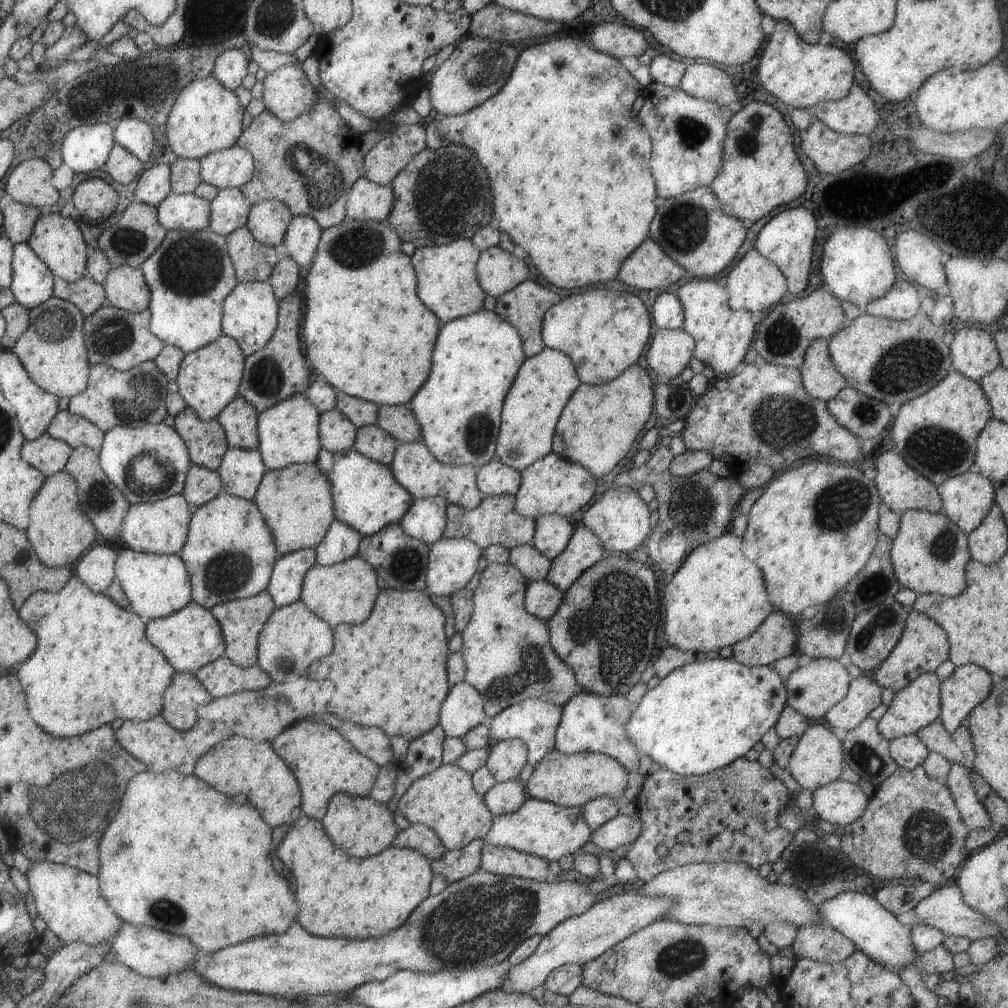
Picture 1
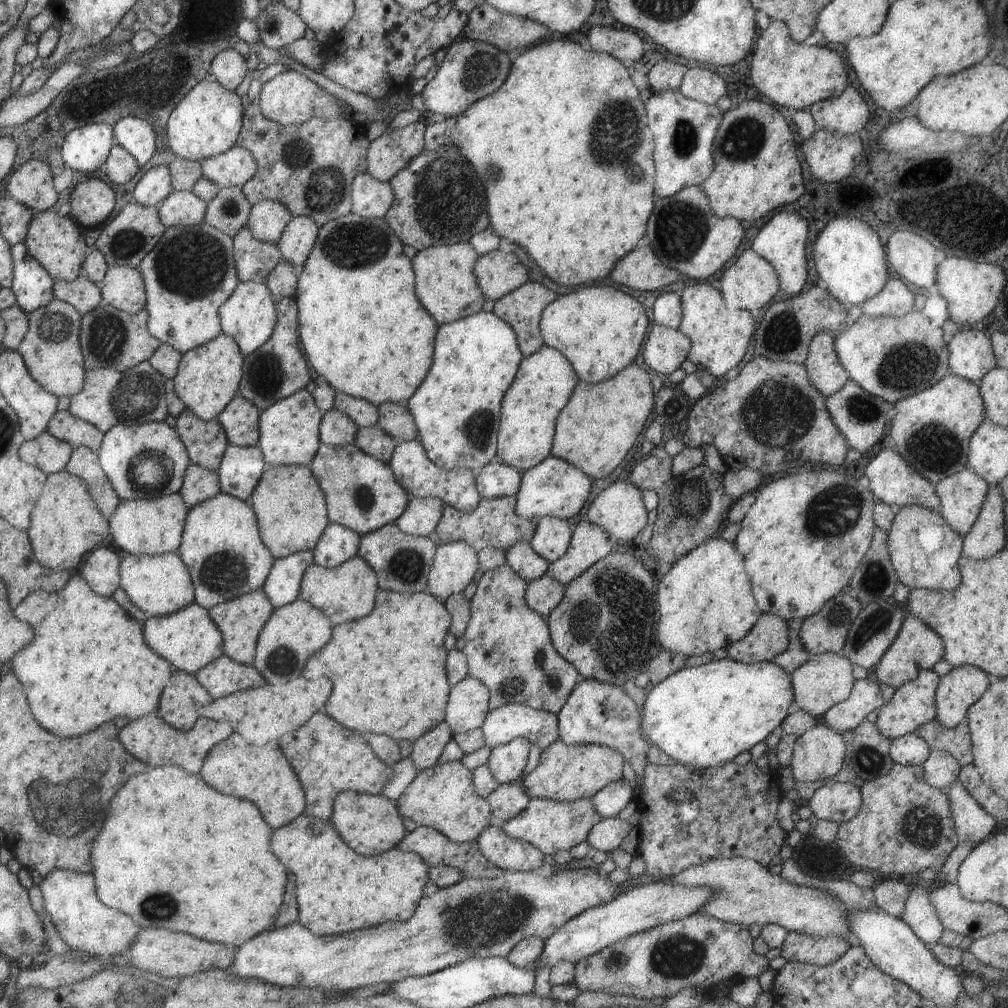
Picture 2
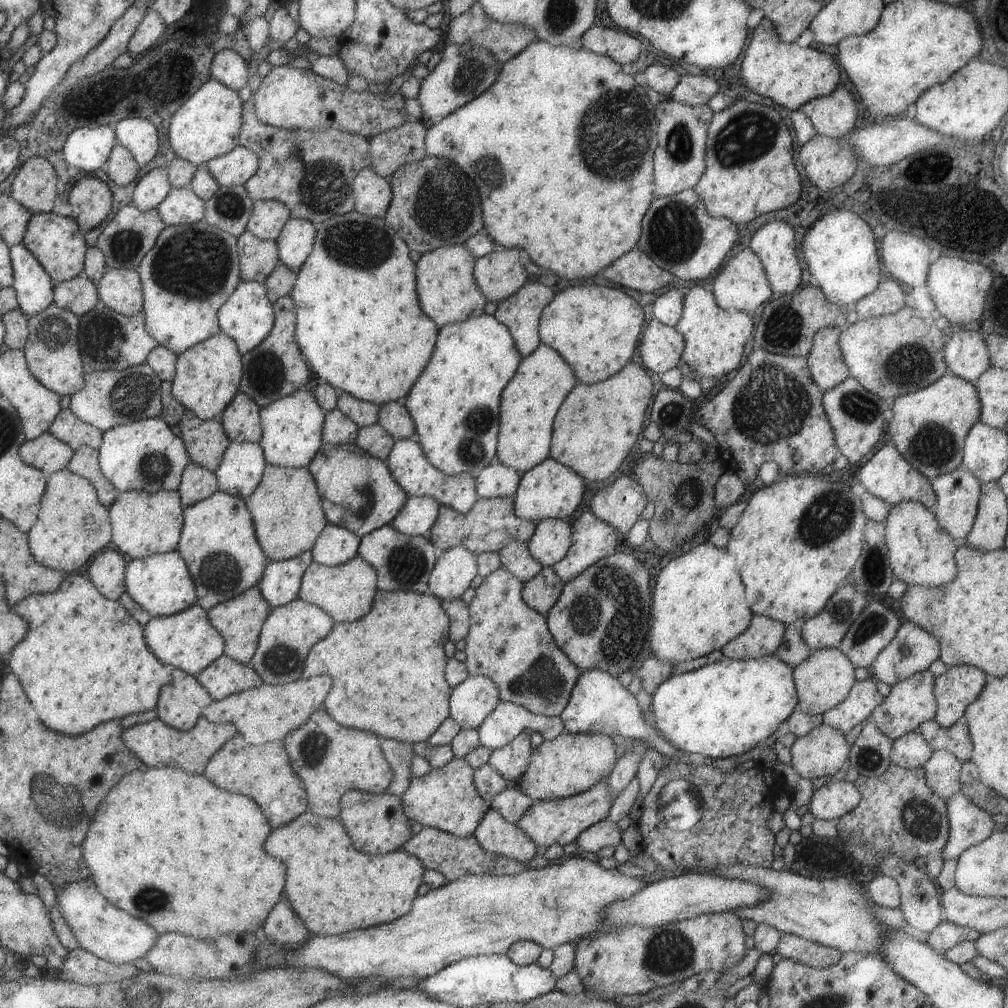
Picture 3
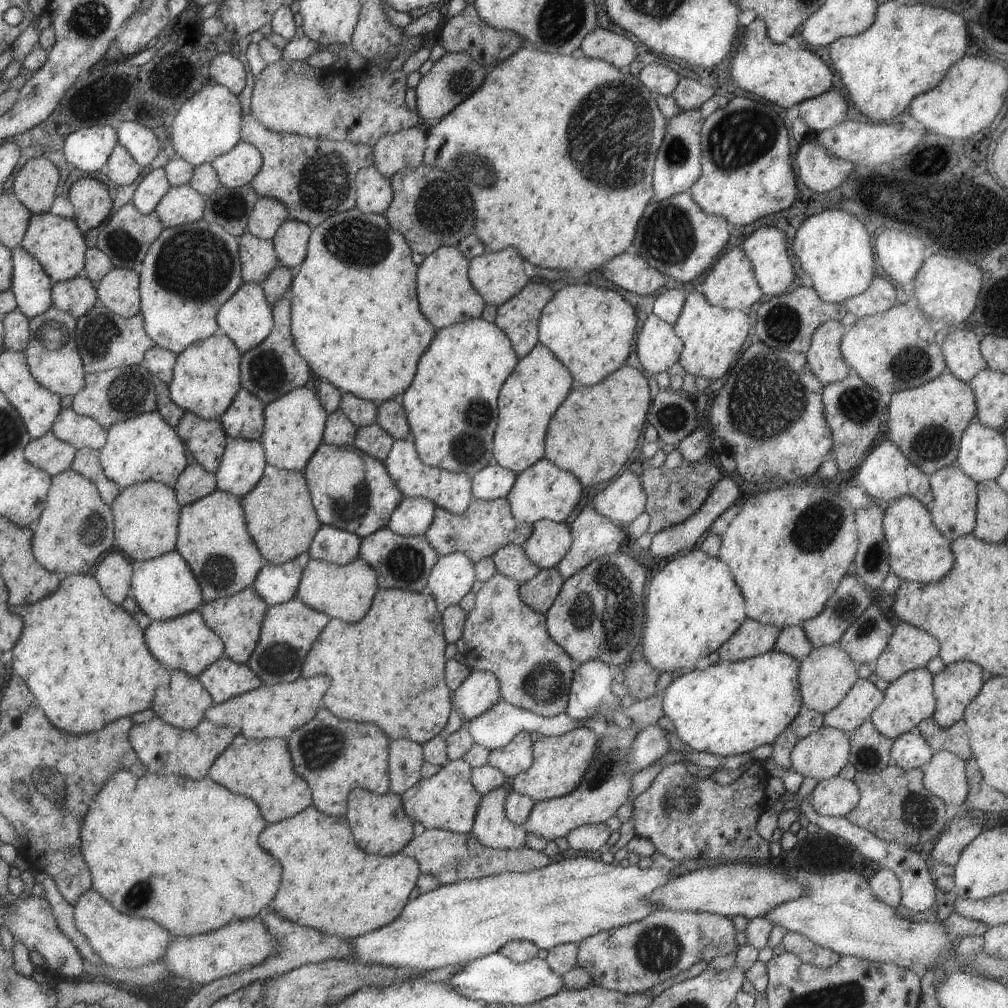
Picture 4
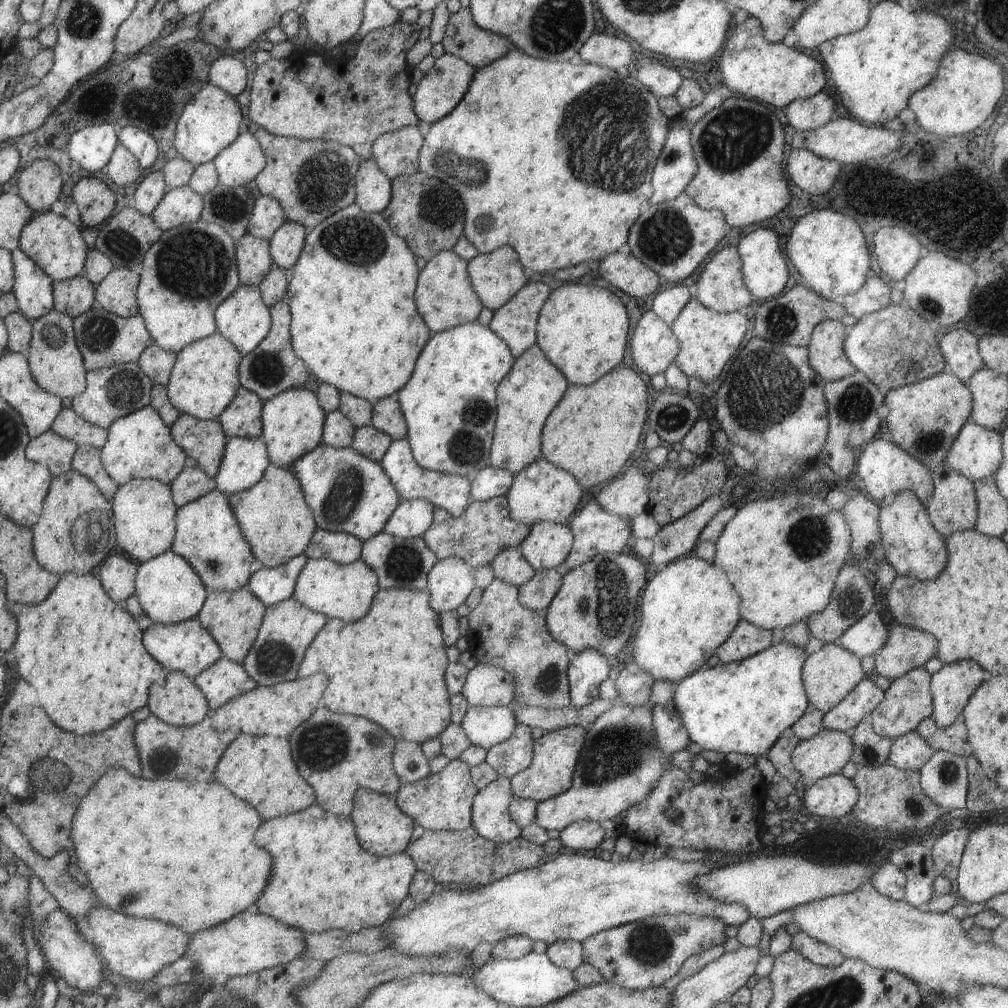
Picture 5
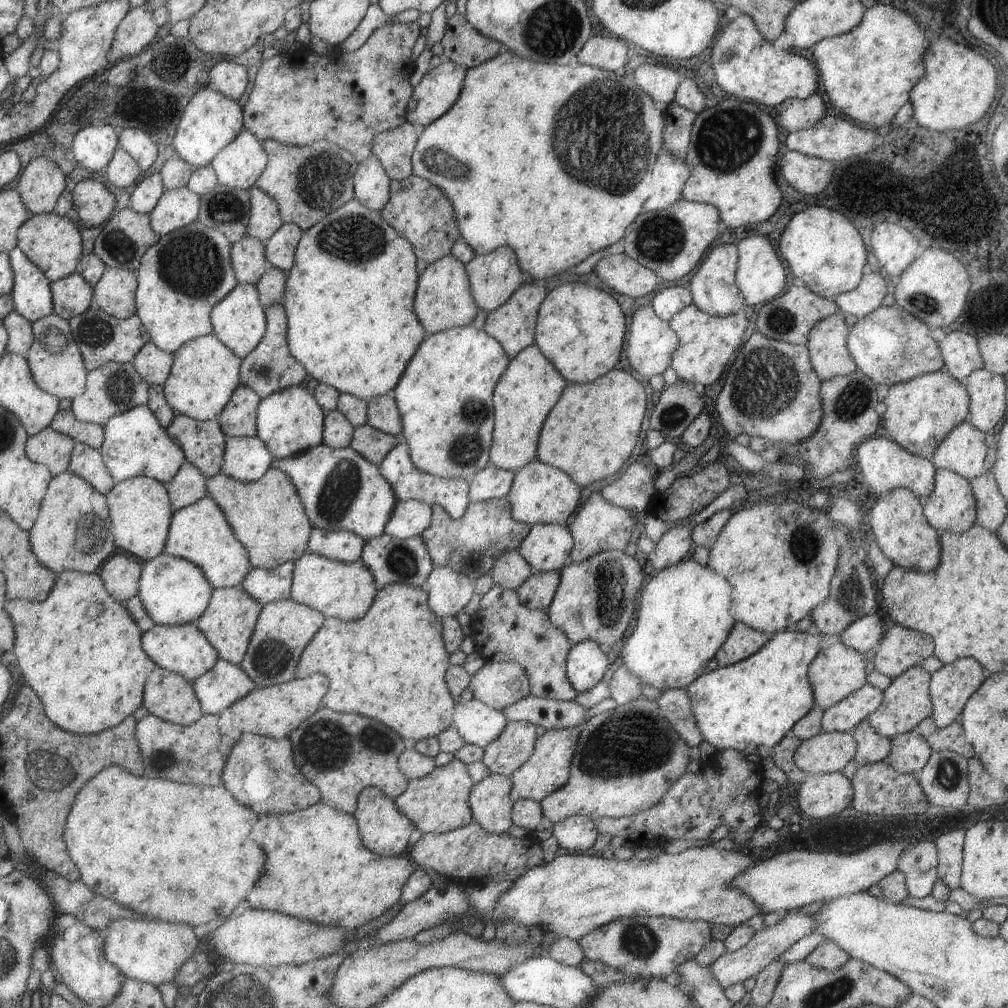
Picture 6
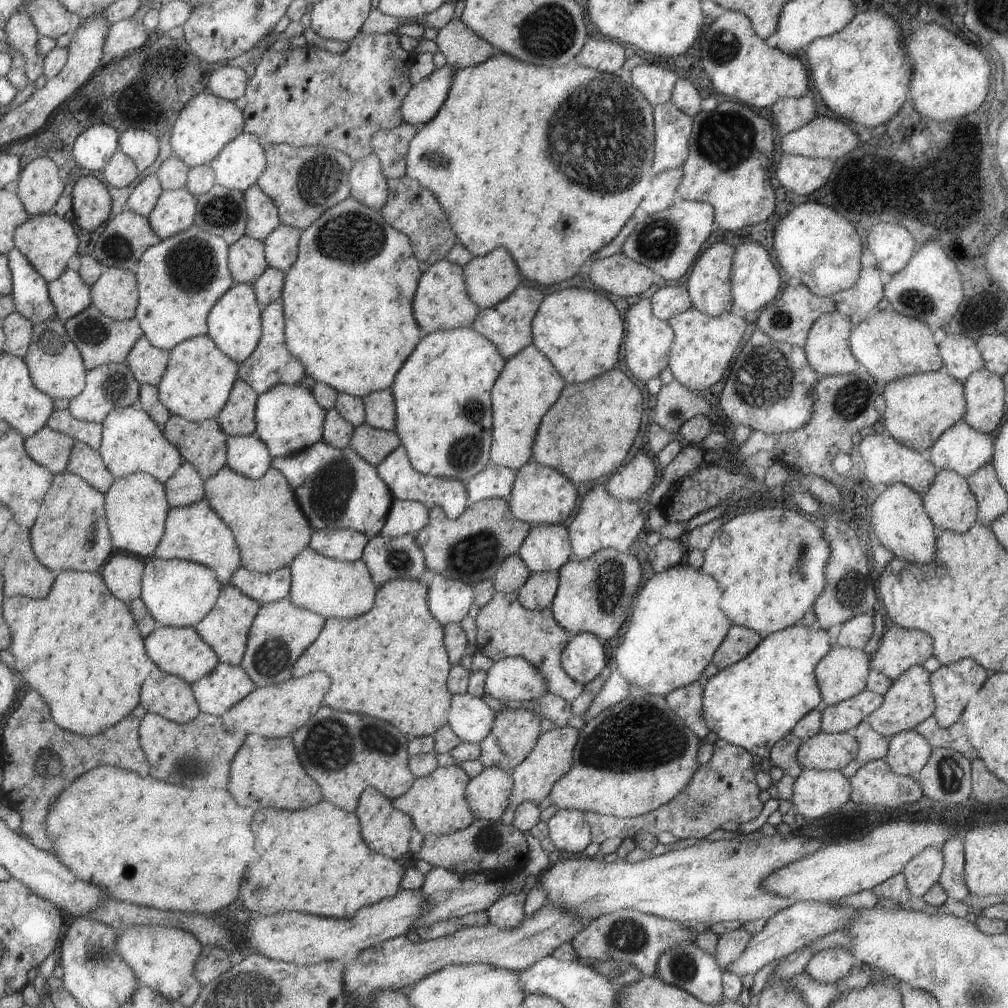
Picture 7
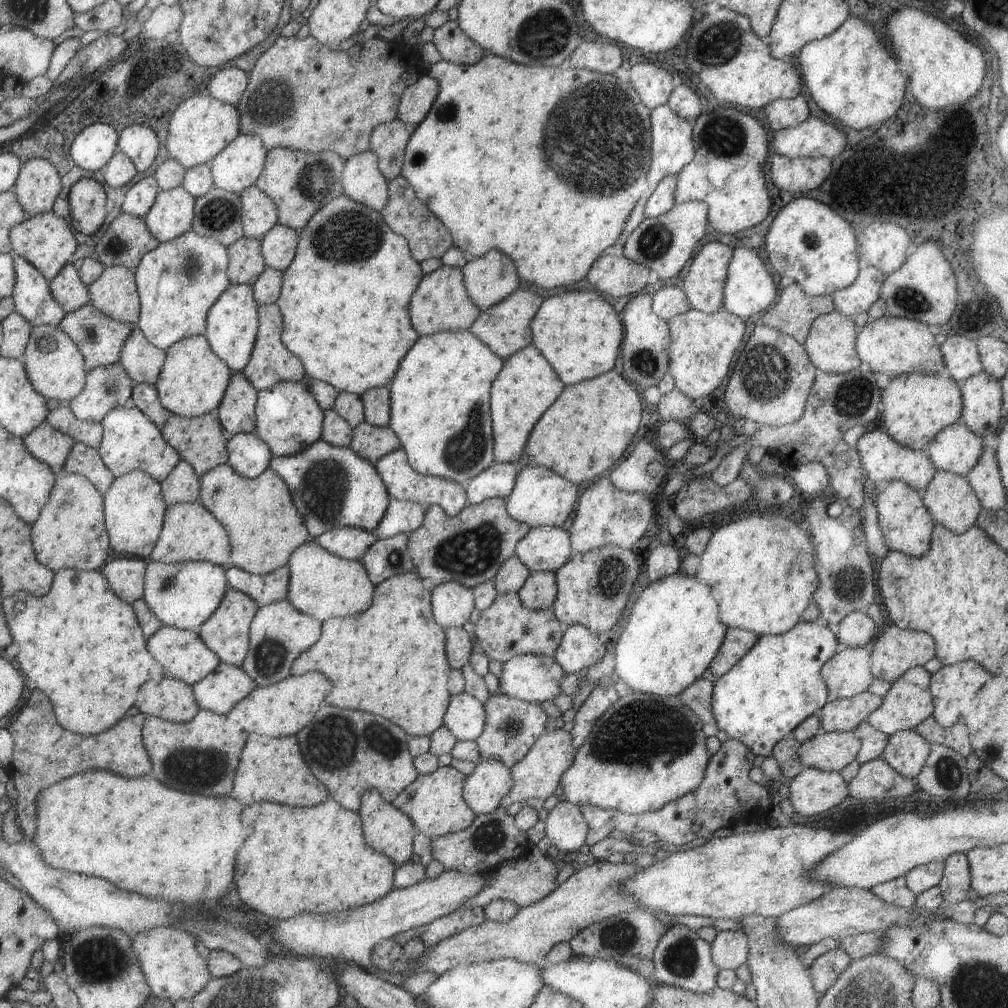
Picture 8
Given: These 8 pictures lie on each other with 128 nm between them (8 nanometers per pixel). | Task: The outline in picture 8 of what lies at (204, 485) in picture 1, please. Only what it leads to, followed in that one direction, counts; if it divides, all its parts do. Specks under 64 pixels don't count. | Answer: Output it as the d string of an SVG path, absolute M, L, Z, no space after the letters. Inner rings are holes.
M180 459L160 482L160 489L166 506L197 501L200 489L199 479L200 477L193 472L191 465Z

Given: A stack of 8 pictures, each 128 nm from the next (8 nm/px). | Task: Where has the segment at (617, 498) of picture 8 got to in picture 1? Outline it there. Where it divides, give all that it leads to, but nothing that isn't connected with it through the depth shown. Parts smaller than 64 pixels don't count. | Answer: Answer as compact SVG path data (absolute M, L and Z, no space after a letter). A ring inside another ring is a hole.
M579 522L575 524L567 546L550 560L546 579L561 592L566 591L586 568L605 554L600 538Z

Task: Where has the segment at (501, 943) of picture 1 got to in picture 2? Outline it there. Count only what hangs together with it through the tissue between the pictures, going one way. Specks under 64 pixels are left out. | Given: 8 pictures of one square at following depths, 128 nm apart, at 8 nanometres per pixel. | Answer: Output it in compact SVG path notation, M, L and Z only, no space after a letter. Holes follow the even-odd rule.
M555 868L549 878L541 876L538 871L508 870L493 879L461 878L452 886L438 889L432 896L422 897L412 916L404 922L385 922L375 928L335 936L315 936L297 922L267 929L236 948L231 966L225 968L225 972L239 980L261 980L279 988L319 988L321 992L344 994L378 983L426 976L466 959L506 958L511 948L523 938L536 937L545 941L557 928L581 912L614 900L617 896L616 887L593 868Z

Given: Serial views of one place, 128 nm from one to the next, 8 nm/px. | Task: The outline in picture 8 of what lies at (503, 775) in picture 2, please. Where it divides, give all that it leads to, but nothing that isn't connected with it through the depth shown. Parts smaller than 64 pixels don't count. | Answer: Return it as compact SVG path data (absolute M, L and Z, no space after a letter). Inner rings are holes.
M500 692L482 702L485 720L481 734L474 738L483 759L500 760L508 769L525 756L531 745L545 732L547 715L539 703L530 703Z

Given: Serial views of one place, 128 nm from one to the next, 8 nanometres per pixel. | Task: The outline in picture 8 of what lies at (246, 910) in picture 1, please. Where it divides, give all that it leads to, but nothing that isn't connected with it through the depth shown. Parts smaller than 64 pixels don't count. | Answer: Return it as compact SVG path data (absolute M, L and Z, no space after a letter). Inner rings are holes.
M89 769L82 773L77 773L56 783L50 784L38 792L36 800L36 817L35 830L32 836L32 844L36 846L39 856L44 865L50 866L52 869L63 869L82 875L99 877L108 880L112 885L119 888L120 891L135 892L135 894L143 894L143 896L153 896L157 894L157 899L163 899L167 902L203 902L209 904L209 900L219 900L225 892L227 886L233 878L233 862L235 862L235 850L241 846L241 842L251 834L251 828L245 828L239 820L239 812L241 806L227 798L227 796L215 796L215 798L205 798L205 796L195 796L195 794L183 794L183 792L175 792L167 786L163 786L152 774L142 777L121 778L115 776L115 773L107 772L103 769Z

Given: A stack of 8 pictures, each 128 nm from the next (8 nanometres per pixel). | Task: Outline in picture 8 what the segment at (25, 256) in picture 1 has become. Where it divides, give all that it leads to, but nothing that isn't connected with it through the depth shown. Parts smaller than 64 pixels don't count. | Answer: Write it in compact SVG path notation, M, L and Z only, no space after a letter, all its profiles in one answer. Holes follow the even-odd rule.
M10 252L15 273L12 290L14 312L23 316L32 326L57 323L65 316L64 310L51 294L48 281L22 256Z

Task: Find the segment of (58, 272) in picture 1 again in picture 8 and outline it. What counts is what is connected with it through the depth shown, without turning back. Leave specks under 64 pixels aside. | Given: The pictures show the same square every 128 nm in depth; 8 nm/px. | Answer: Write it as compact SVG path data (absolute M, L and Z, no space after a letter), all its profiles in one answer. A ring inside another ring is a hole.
M52 210L27 217L19 224L12 226L8 235L11 252L22 256L29 264L37 268L47 281L50 281L65 263L71 262L76 247L72 228L64 218L55 216Z

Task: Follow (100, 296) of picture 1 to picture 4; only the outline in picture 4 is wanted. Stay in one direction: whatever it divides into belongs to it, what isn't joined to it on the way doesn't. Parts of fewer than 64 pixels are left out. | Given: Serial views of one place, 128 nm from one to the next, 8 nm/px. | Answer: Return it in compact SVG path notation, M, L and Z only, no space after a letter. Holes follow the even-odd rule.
M71 278L55 282L51 288L52 305L67 312L72 318L80 318L96 304L95 285L87 278Z

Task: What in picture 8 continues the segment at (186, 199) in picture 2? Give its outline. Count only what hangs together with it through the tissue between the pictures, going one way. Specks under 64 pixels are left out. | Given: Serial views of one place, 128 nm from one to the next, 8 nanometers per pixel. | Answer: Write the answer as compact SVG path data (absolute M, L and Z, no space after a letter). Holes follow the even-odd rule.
M182 185L160 190L143 217L151 236L164 243L191 230L195 199Z

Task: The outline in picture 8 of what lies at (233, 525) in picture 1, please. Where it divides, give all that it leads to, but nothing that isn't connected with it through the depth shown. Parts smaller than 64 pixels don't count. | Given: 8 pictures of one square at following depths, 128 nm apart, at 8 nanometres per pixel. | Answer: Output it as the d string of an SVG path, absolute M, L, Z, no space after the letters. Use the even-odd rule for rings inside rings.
M177 503L166 506L162 527L149 558L160 563L207 561L226 567L229 565L228 544L223 525L201 503Z

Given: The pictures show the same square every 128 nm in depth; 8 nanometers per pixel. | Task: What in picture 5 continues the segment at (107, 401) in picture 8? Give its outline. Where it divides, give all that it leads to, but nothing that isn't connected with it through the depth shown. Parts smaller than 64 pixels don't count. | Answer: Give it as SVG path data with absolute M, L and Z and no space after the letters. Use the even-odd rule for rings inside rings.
M121 363L115 366L105 367L99 370L86 371L86 387L79 395L72 398L73 412L78 414L83 420L92 425L107 428L115 419L127 416L130 412L139 410L149 405L150 388L152 382L147 378L143 371L137 366L137 363Z

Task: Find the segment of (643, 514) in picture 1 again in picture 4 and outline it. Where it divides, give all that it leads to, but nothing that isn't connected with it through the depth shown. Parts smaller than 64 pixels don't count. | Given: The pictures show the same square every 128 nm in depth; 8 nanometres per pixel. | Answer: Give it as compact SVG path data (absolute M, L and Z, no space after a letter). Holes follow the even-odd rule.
M625 470L613 482L605 485L603 490L599 490L589 506L610 522L626 529L644 512L646 495L639 477Z

